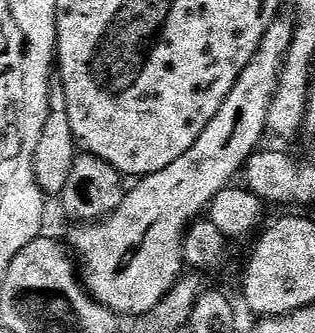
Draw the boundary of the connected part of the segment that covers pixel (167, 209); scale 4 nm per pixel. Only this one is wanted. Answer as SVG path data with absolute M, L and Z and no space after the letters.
M279 17L264 33L260 41L260 49L248 61L244 73L232 85L232 93L224 97L224 105L220 105L220 113L208 121L208 129L196 137L196 145L184 153L184 157L172 161L168 169L160 169L160 173L143 175L137 180L133 188L127 190L124 201L120 201L120 209L116 209L106 219L99 219L97 223L78 223L70 231L70 243L76 256L77 266L80 268L80 278L97 303L102 303L108 310L119 317L137 317L148 313L156 301L172 289L177 279L184 274L184 260L182 257L182 243L186 240L186 228L203 213L209 212L210 202L225 187L231 186L234 179L239 178L250 156L263 146L262 134L267 134L268 109L272 97L278 88L278 75L282 72L282 62L286 60L288 49L294 40L296 23L293 18Z

